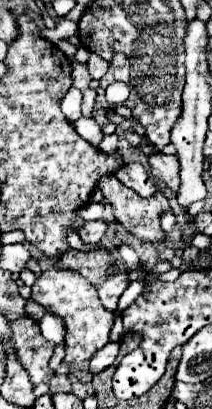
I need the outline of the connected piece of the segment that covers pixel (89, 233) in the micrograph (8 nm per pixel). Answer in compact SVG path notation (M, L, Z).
M87 221L87 223L83 223L83 225L77 229L81 241L83 241L83 243L89 243L89 245L99 243L101 237L105 235L105 231L107 231L107 223L105 223L105 221Z

